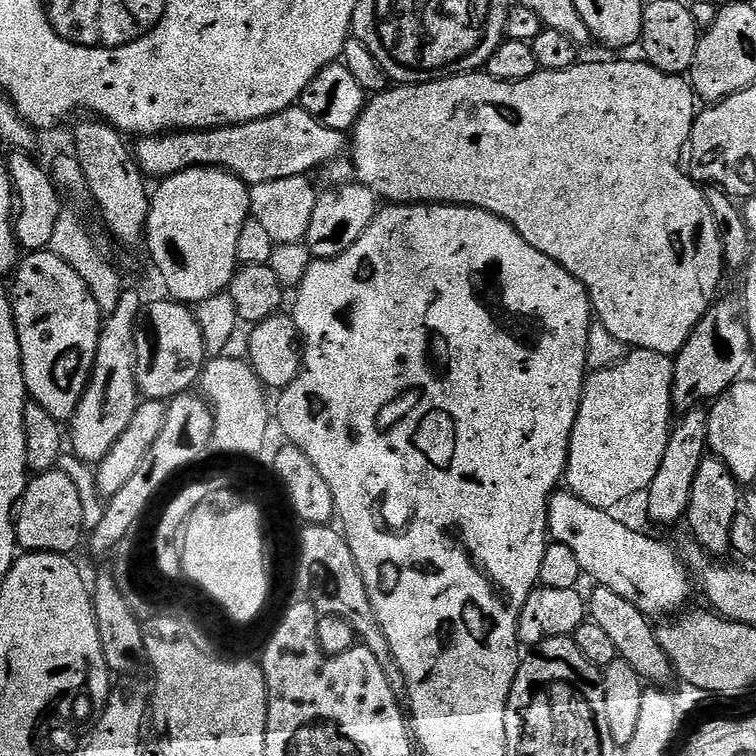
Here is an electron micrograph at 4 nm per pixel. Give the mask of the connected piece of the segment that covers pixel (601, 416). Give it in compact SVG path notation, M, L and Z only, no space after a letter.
M633 349L625 355L623 360L607 368L597 369L585 379L578 414L575 416L574 430L571 431L571 438L568 442L567 468L564 480L567 489L573 492L580 500L586 502L587 505L604 511L615 509L614 506L636 495L638 492L640 494L645 493L650 482L654 480L654 475L657 474L658 467L662 464L662 457L666 452L672 425L672 417L670 418L670 416L674 414L672 407L673 363L671 357L662 355L661 352Z

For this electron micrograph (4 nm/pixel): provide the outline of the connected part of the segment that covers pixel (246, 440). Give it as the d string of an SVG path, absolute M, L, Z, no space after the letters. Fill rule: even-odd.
M223 354L211 357L200 373L198 381L201 395L208 401L213 419L213 445L216 450L230 454L254 456L260 453L268 434L268 406L265 389L250 364L245 360L226 358Z

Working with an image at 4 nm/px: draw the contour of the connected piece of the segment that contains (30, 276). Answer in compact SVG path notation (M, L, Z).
M49 250L28 252L21 259L14 273L14 279L16 281L10 284L10 299L20 339L24 386L28 389L31 403L42 406L42 410L46 410L46 414L50 414L55 420L71 421L88 385L88 378L92 374L94 358L98 350L102 327L102 315L98 304L94 302L93 295L90 294L86 283L78 276L74 267Z

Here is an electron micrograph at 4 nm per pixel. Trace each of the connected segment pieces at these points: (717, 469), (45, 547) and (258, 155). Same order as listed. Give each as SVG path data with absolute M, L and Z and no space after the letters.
M708 454L694 474L694 486L690 486L690 502L686 513L686 525L692 536L701 544L703 551L713 558L724 558L732 552L730 526L742 508L742 488L732 477L726 462Z
M59 470L33 475L14 509L14 523L17 545L24 552L75 553L75 548L82 544L86 529L82 518L82 498L78 498L74 482Z
M293 106L273 116L254 122L235 124L229 128L201 128L177 130L158 136L145 136L134 144L134 155L145 177L167 178L188 168L222 168L245 184L275 182L312 174L327 160L336 159L346 148L345 133L330 130L306 110Z

